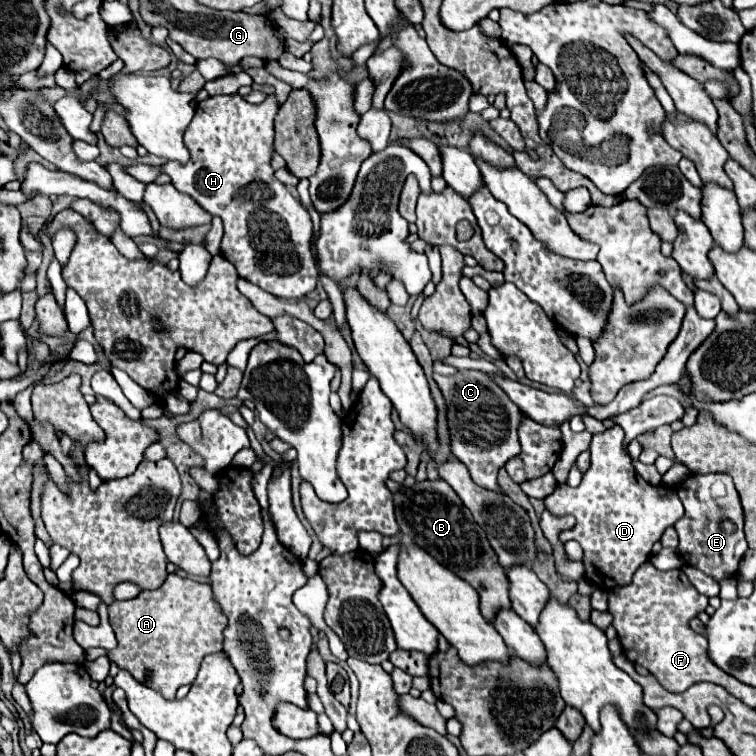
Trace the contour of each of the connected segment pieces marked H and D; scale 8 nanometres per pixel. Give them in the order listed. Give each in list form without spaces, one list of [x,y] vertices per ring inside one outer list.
[[[237,92],[209,96],[207,100],[195,106],[195,116],[185,132],[185,144],[191,150],[191,160],[187,164],[183,166],[177,162],[167,162],[163,166],[133,164],[127,166],[125,170],[143,184],[153,182],[159,174],[169,174],[173,186],[179,192],[191,196],[201,208],[205,208],[209,214],[219,216],[223,220],[225,234],[221,240],[221,254],[237,268],[241,278],[247,278],[249,282],[257,284],[259,288],[263,288],[273,296],[299,300],[315,290],[319,274],[317,274],[315,258],[309,248],[309,242],[313,238],[311,216],[301,206],[301,202],[293,198],[287,192],[287,188],[273,176],[273,168],[271,168],[273,138],[275,138],[273,118],[277,110],[279,110],[279,102],[275,94],[269,94],[261,104],[249,104]]]
[[[611,426],[601,434],[593,434],[591,440],[591,466],[589,470],[583,474],[583,480],[579,486],[572,488],[566,483],[557,484],[555,490],[543,498],[545,508],[553,514],[553,516],[575,516],[577,524],[569,530],[563,530],[559,534],[561,542],[567,540],[577,540],[583,548],[583,564],[585,564],[585,578],[595,584],[601,590],[611,590],[615,586],[623,586],[629,584],[635,570],[649,560],[651,556],[651,546],[661,538],[661,532],[669,526],[673,526],[681,516],[683,516],[683,504],[677,496],[677,492],[665,490],[661,484],[653,486],[647,480],[643,480],[635,468],[633,468],[633,460],[627,454],[625,446],[625,432],[621,426]]]

